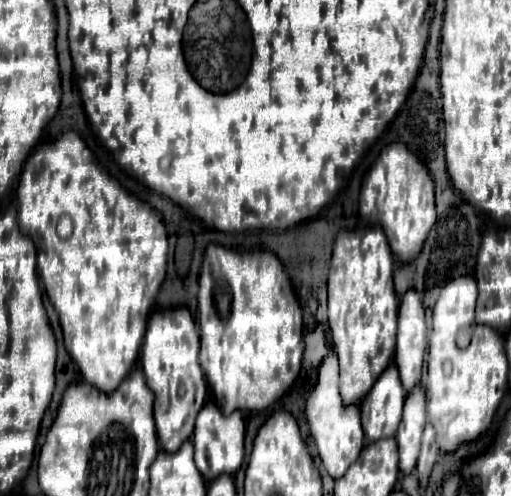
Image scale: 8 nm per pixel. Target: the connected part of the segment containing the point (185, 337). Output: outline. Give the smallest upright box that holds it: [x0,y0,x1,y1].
[141,308,207,452]

